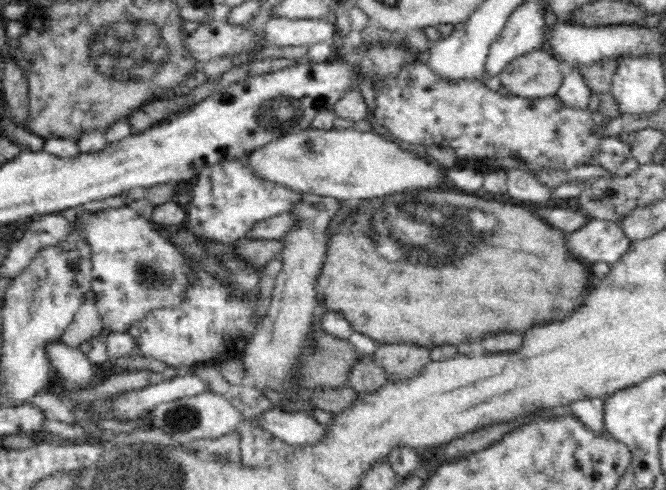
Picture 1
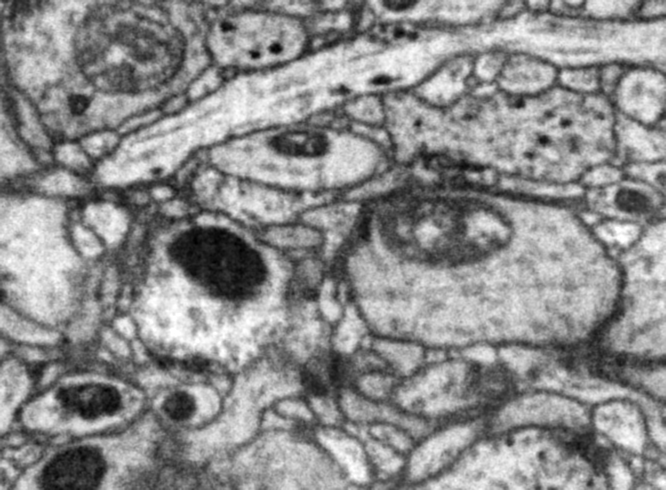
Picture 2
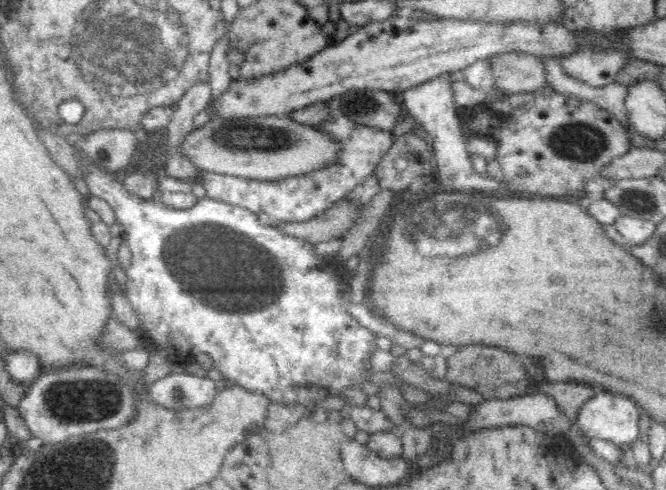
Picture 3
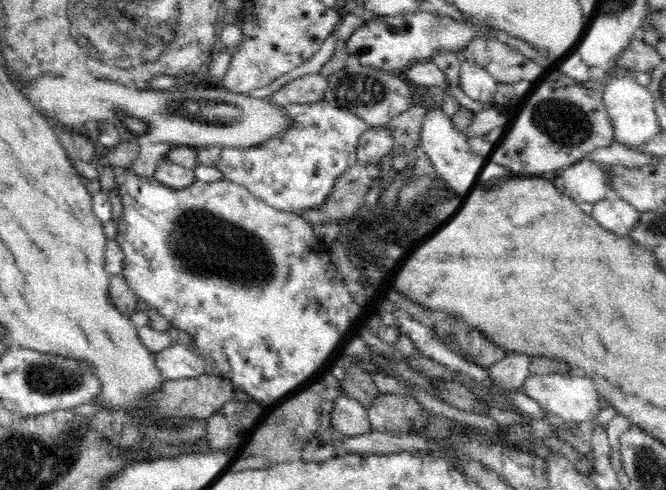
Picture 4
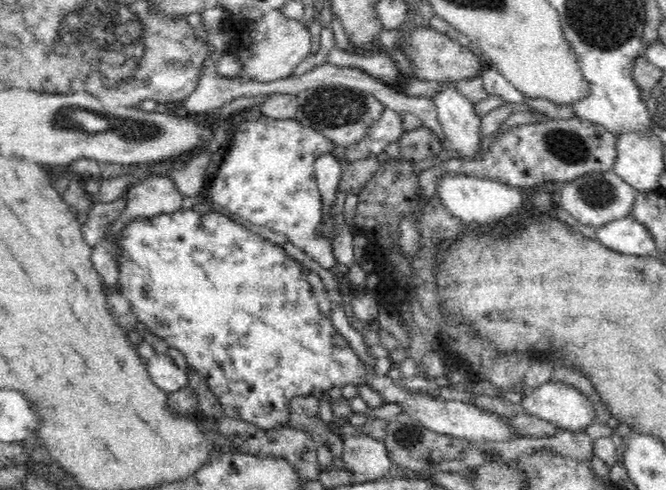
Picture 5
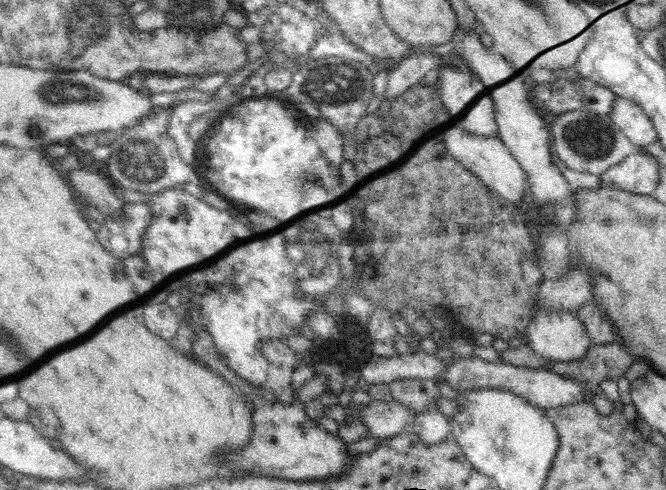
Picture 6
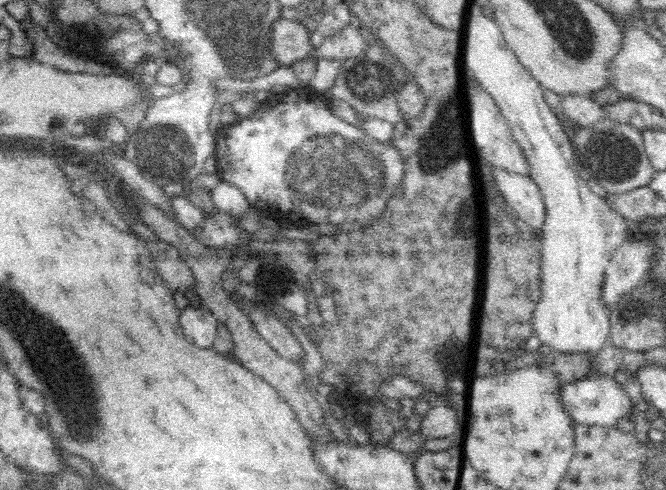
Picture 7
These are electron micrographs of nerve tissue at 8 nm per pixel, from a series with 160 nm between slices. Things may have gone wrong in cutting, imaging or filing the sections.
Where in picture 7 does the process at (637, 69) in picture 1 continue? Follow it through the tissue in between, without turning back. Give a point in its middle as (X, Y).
(665, 150)

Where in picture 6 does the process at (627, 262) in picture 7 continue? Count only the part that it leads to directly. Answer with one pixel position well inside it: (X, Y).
(577, 288)

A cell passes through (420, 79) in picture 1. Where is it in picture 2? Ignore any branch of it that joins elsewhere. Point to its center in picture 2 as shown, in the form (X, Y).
(556, 136)

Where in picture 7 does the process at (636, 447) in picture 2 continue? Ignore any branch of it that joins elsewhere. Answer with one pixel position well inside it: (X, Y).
(582, 232)

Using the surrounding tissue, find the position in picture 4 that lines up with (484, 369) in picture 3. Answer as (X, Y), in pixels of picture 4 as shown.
(446, 344)

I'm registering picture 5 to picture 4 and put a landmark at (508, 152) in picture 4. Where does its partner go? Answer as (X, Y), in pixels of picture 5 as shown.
(506, 181)

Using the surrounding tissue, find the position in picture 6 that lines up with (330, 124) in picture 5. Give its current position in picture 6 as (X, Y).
(328, 101)

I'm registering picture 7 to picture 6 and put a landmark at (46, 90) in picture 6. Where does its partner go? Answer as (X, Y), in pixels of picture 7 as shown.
(72, 87)

